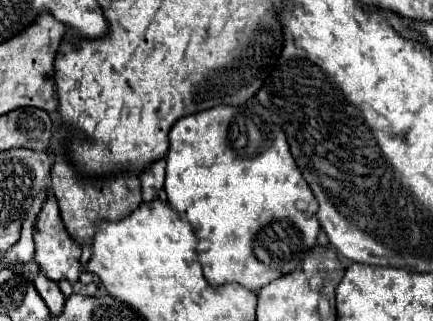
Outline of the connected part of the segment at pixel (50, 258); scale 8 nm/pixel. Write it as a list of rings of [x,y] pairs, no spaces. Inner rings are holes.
[[[49,193],[45,205],[41,207],[39,215],[37,215],[37,223],[35,223],[35,261],[41,267],[41,273],[47,275],[53,281],[59,279],[67,279],[69,283],[75,283],[79,279],[81,273],[81,247],[69,237],[61,215],[59,215],[59,207],[57,207],[57,199]]]

